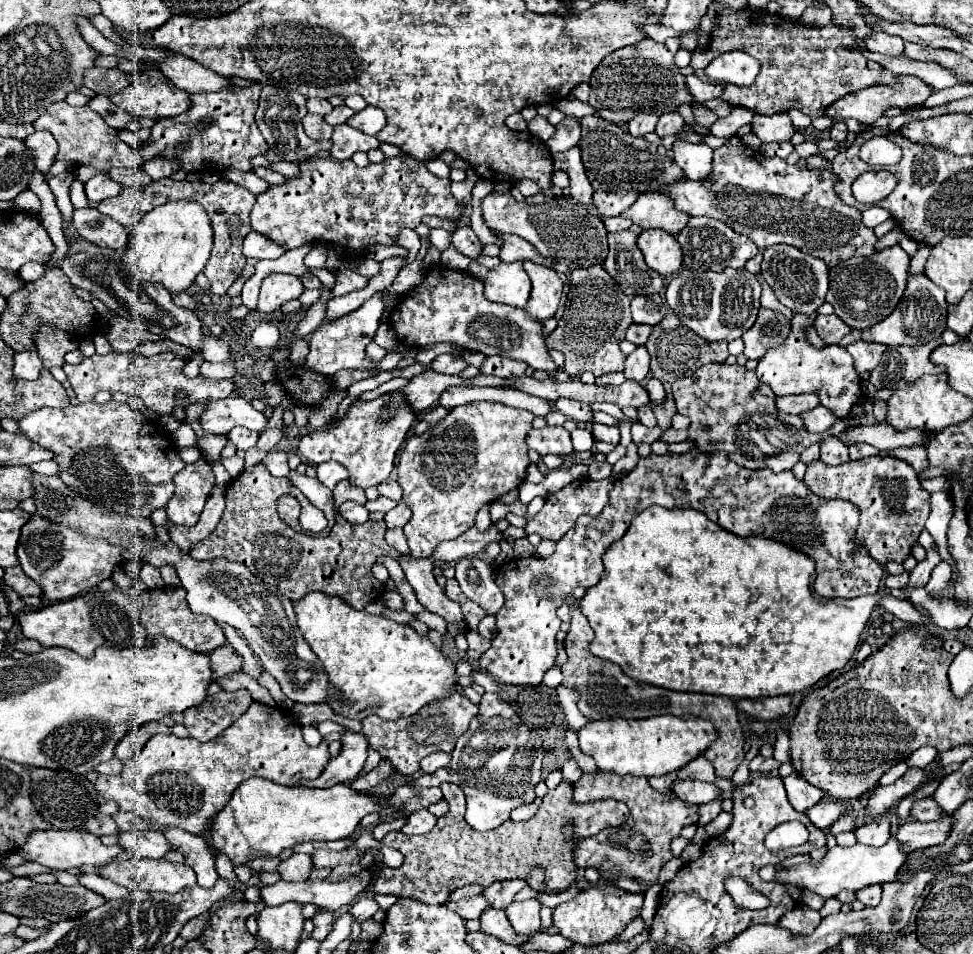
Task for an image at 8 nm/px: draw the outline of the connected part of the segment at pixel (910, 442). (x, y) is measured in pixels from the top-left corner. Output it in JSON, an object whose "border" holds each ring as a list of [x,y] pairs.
{"border":[[[881,422],[877,426],[849,426],[841,434],[837,434],[837,438],[845,446],[851,446],[857,442],[867,442],[867,444],[875,446],[877,450],[883,450],[883,452],[897,448],[897,446],[919,446],[919,444],[927,442],[921,430],[897,432],[885,422]]]}

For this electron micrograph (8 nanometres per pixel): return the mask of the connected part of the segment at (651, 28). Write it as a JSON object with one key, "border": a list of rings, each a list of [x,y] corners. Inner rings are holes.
{"border":[[[661,24],[641,25],[640,29],[657,43],[663,43],[667,38],[680,37],[682,35],[673,28],[663,28]]]}

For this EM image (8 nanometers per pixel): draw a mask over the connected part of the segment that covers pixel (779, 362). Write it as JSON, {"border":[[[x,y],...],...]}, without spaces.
{"border":[[[793,314],[791,320],[791,334],[785,340],[783,346],[769,350],[757,366],[757,378],[765,382],[777,396],[787,396],[787,394],[805,394],[813,392],[819,396],[821,404],[835,412],[839,418],[845,418],[853,404],[857,404],[863,398],[861,392],[861,378],[855,374],[853,368],[853,356],[847,352],[843,346],[823,346],[815,348],[807,340],[807,328],[813,326],[815,316],[805,316],[805,314]]]}

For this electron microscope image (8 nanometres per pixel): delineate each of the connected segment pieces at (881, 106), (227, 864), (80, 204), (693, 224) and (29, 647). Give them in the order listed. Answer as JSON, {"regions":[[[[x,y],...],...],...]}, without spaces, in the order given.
{"regions":[[[[901,76],[897,86],[885,86],[885,84],[875,84],[875,86],[869,86],[865,90],[859,90],[859,92],[853,92],[853,94],[847,94],[845,98],[839,98],[837,102],[833,102],[833,106],[827,106],[825,108],[825,116],[831,118],[831,120],[847,120],[847,118],[855,118],[863,124],[873,124],[877,118],[881,118],[889,108],[911,108],[911,106],[919,106],[923,104],[929,94],[933,92],[931,86],[927,86],[923,80],[915,78],[915,76]]],[[[218,855],[215,861],[217,873],[221,878],[226,879],[233,887],[238,888],[240,882],[234,872],[234,866],[227,856]]],[[[73,180],[73,184],[71,184],[71,202],[73,202],[75,208],[85,208],[85,206],[88,206],[84,183],[79,182],[79,180]]],[[[705,216],[689,218],[685,230],[681,230],[681,234],[677,234],[675,238],[683,250],[683,264],[687,268],[695,268],[695,270],[721,272],[729,266],[743,268],[747,264],[747,260],[751,260],[759,252],[757,246],[749,238],[733,232],[727,224],[713,220],[713,218],[705,218]]],[[[21,638],[19,642],[15,642],[15,648],[25,652],[25,654],[33,654],[33,652],[41,652],[43,646],[39,642],[33,642],[33,640],[27,640],[27,638]]]]}

